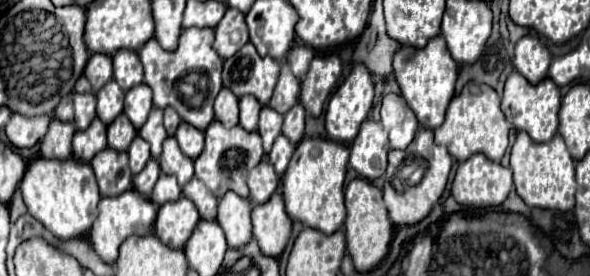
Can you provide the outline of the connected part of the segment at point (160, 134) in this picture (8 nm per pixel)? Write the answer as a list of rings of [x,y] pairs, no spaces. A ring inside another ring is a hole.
[[[157,107],[151,109],[147,123],[139,129],[139,135],[151,145],[151,157],[159,159],[161,145],[167,139],[167,131],[163,127],[163,111],[161,109],[157,109]]]

